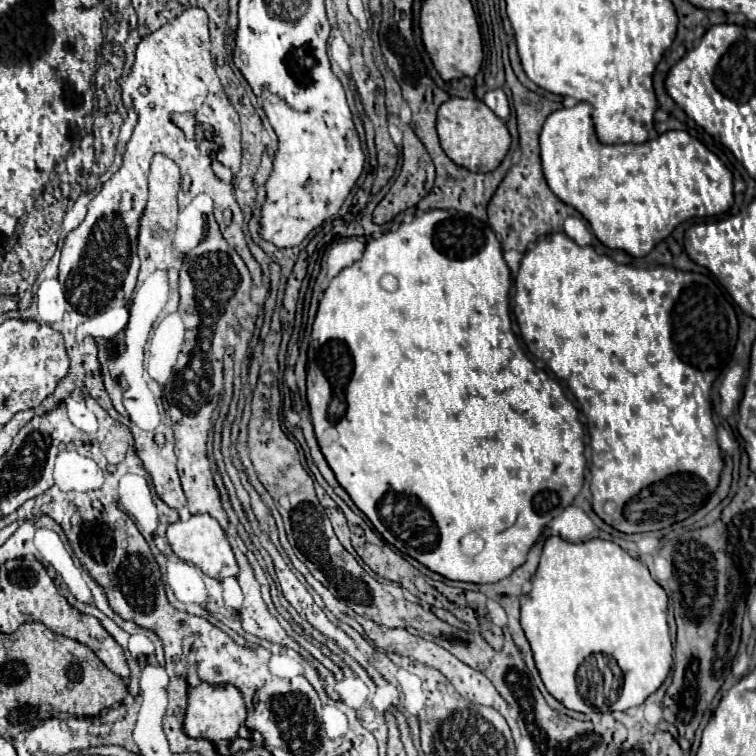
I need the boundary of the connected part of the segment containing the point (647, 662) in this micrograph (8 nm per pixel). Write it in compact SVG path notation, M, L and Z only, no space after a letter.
M548 537L544 543L544 551L540 557L540 565L536 575L532 577L532 591L522 599L522 609L520 609L520 621L522 629L530 641L532 653L536 667L540 671L540 677L546 685L546 689L568 709L580 711L580 713L606 713L606 711L626 711L628 707L642 705L668 677L670 667L672 667L672 641L670 641L670 631L668 631L668 595L666 591L650 577L648 567L640 561L630 557L620 545L604 539L590 539L584 543L570 543L564 541L562 537Z

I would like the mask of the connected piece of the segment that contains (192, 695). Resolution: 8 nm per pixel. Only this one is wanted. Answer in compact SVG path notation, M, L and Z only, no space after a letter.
M200 683L188 691L188 709L184 717L184 731L188 737L202 737L212 743L222 739L234 739L238 735L240 725L246 721L246 703L242 693L234 685L210 685Z

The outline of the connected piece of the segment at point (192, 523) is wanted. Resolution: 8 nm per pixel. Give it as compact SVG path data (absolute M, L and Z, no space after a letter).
M194 515L188 521L176 521L176 523L172 523L168 527L166 535L168 535L172 551L180 559L200 567L208 577L214 577L218 581L222 581L226 577L236 577L236 573L238 573L236 557L232 553L232 547L228 543L226 533L222 531L222 527L218 525L218 521L214 517L210 517L210 515Z

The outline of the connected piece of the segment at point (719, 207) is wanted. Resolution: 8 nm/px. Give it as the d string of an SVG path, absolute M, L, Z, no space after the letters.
M564 97L562 104L570 109L558 109L548 115L542 135L542 169L550 189L590 223L594 235L610 249L622 249L632 257L646 257L654 245L666 239L680 223L690 217L710 217L726 213L734 203L732 173L726 165L708 151L698 139L686 131L666 131L646 143L622 143L604 145L598 141L592 123L592 105L578 103L571 97Z

